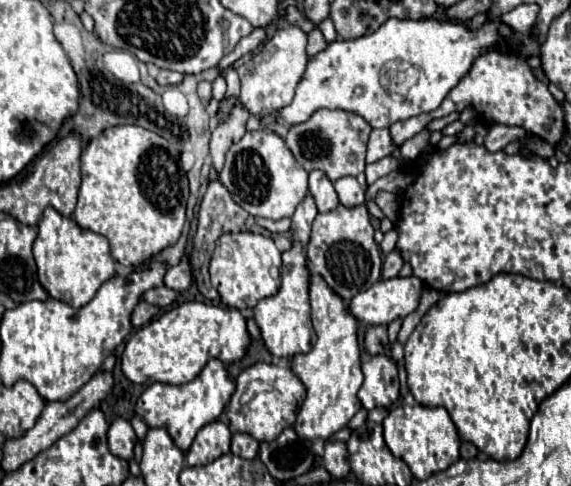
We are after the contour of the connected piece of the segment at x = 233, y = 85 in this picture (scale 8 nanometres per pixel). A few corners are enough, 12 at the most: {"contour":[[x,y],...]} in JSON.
{"contour":[[230,69],[224,77],[228,83],[226,95],[238,99],[240,79],[236,69]]}

